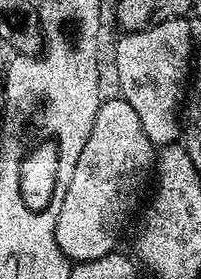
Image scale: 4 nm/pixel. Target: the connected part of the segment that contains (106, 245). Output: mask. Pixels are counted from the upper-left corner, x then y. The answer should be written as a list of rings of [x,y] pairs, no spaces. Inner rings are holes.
[[[120,98],[102,99],[97,107],[95,122],[91,126],[91,134],[87,138],[87,146],[83,146],[83,154],[79,154],[79,162],[75,162],[75,175],[71,178],[71,186],[67,186],[67,194],[63,194],[59,206],[59,214],[55,222],[55,238],[57,248],[70,262],[103,258],[108,252],[118,247],[117,239],[141,196],[141,187],[145,179],[150,179],[155,168],[155,146],[147,138],[143,130],[143,122],[139,122],[139,114],[131,107],[131,102]]]

